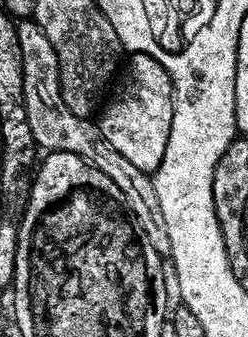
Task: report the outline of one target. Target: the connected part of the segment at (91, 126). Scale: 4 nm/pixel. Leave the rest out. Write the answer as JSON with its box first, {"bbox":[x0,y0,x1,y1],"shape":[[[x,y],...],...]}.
{"bbox":[16,21,171,257],"shape":[[[20,21],[16,24],[19,44],[22,47],[22,73],[25,75],[25,107],[26,121],[30,125],[37,148],[45,152],[65,151],[82,157],[85,163],[94,165],[118,189],[122,189],[123,204],[130,212],[136,224],[146,233],[150,245],[161,257],[171,256],[170,235],[166,233],[166,221],[162,217],[162,209],[158,205],[158,193],[154,193],[152,175],[135,165],[130,165],[110,141],[102,137],[99,126],[91,118],[83,119],[70,109],[66,109],[66,101],[62,101],[60,92],[60,70],[58,69],[58,53],[54,53],[54,45],[50,37],[34,21]]]}

